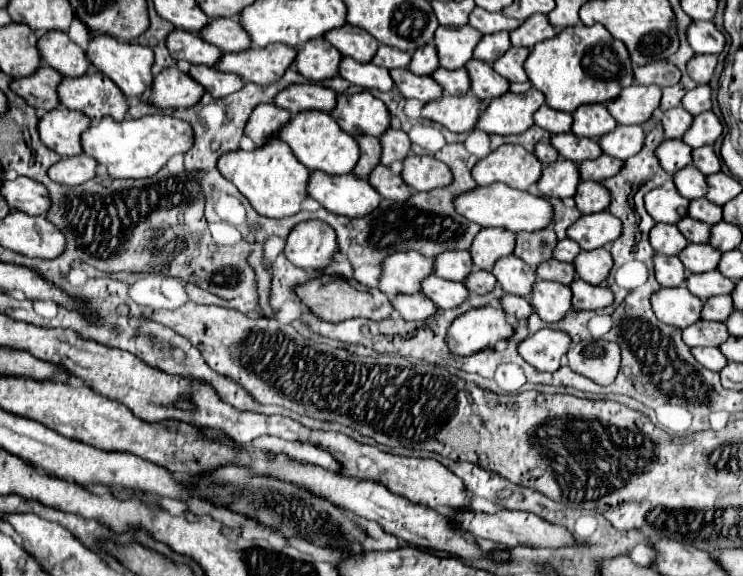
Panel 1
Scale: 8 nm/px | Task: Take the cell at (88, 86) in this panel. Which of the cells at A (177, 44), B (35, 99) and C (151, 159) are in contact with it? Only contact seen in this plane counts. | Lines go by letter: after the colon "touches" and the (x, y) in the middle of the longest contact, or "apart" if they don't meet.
A: apart
B: touches (57, 91)
C: touches (111, 118)

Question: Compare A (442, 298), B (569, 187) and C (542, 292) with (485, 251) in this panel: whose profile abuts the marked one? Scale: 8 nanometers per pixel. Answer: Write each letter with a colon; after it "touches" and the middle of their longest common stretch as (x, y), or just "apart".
A: apart
B: apart
C: apart

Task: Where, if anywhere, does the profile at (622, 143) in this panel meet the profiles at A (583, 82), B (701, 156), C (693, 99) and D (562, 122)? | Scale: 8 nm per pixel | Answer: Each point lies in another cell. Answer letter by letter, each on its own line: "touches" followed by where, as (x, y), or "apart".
A: apart
B: apart
C: apart
D: apart

